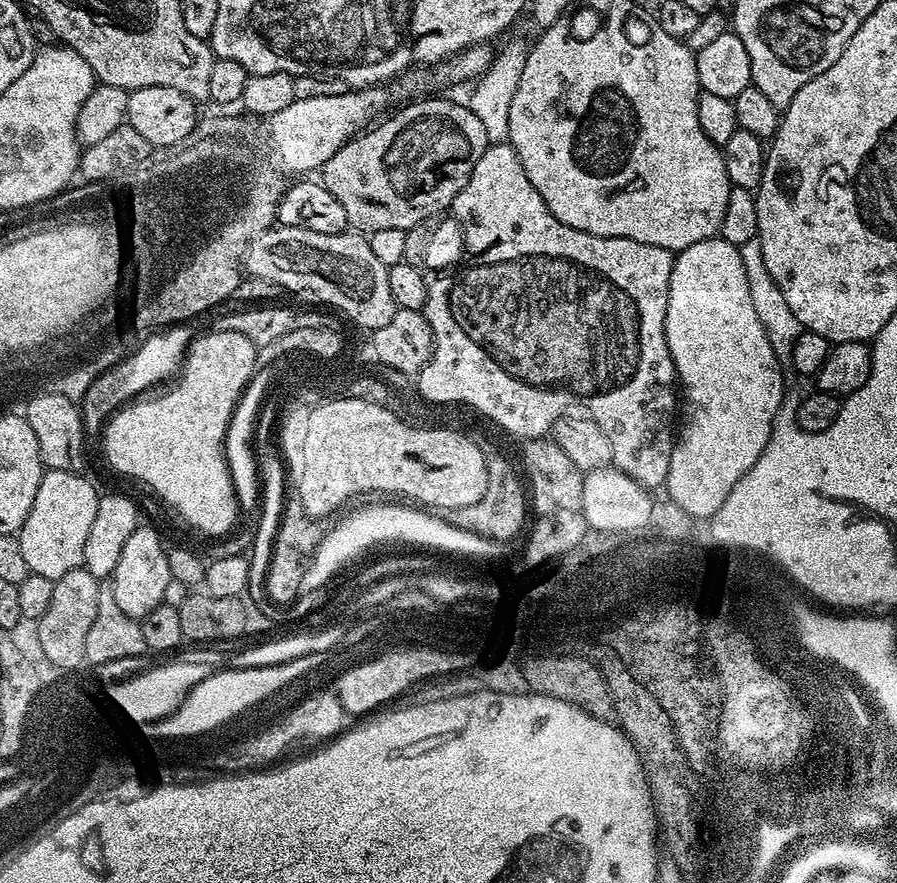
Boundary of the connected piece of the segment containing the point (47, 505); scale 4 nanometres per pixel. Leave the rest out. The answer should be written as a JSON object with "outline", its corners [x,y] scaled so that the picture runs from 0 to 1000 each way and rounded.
{"outline":[[[52,531],[42,546],[42,559],[38,559],[38,569],[33,573],[33,582],[29,582],[29,591],[22,597],[21,609],[25,629],[29,631],[29,641],[33,641],[37,652],[56,655],[61,659],[78,646],[93,640],[93,624],[96,623],[96,608],[100,606],[100,595],[105,591],[105,582],[109,582],[109,569],[113,558],[97,544],[97,538],[74,532]]]}

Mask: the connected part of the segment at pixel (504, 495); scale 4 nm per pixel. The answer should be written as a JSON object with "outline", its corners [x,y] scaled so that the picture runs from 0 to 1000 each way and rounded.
{"outline":[[[541,502],[538,510],[540,522],[544,525],[542,559],[537,559],[537,564],[533,564],[533,569],[527,569],[524,573],[498,576],[497,588],[515,600],[527,601],[543,610],[566,614],[579,605],[580,597],[584,593],[584,583],[589,580],[589,571],[584,567],[584,553],[580,549],[570,523],[551,504]]]}

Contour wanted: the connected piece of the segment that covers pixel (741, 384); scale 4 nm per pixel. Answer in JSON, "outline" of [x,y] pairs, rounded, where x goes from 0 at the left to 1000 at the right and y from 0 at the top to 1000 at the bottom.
{"outline":[[[802,270],[774,274],[774,279],[763,281],[750,293],[749,309],[747,310],[747,328],[742,342],[742,387],[749,402],[749,409],[754,416],[757,434],[760,436],[760,448],[767,452],[767,468],[763,471],[763,481],[757,481],[756,493],[753,495],[749,513],[747,514],[747,532],[742,545],[745,553],[744,565],[755,571],[773,590],[788,590],[797,584],[798,579],[809,569],[814,555],[823,550],[823,546],[845,523],[849,510],[854,510],[854,501],[858,501],[861,481],[865,478],[865,471],[870,468],[871,458],[875,456],[874,448],[874,421],[870,418],[871,404],[863,401],[863,392],[854,383],[854,374],[849,374],[849,365],[845,365],[845,356],[841,351],[841,342],[836,339],[836,319],[832,319],[832,301],[827,301],[827,288],[822,277]]]}

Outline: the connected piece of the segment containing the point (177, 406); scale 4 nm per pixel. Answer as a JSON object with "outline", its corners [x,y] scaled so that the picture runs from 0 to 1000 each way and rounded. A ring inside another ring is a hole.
{"outline":[[[232,374],[229,381],[220,379],[210,392],[210,398],[203,409],[203,420],[200,422],[196,436],[188,444],[183,444],[179,448],[174,448],[171,453],[166,451],[156,451],[151,455],[144,456],[134,463],[122,475],[120,479],[114,486],[116,494],[116,516],[120,520],[120,525],[129,535],[135,535],[138,539],[148,539],[152,544],[157,544],[165,553],[171,553],[207,592],[214,598],[220,598],[223,602],[229,602],[232,607],[250,607],[263,593],[263,582],[265,583],[265,572],[262,562],[262,553],[258,546],[258,535],[254,531],[253,519],[251,516],[251,494],[254,487],[254,480],[258,478],[259,469],[271,447],[273,439],[281,430],[282,422],[288,417],[285,410],[288,393],[274,383],[273,379],[261,376],[242,376]]]}

